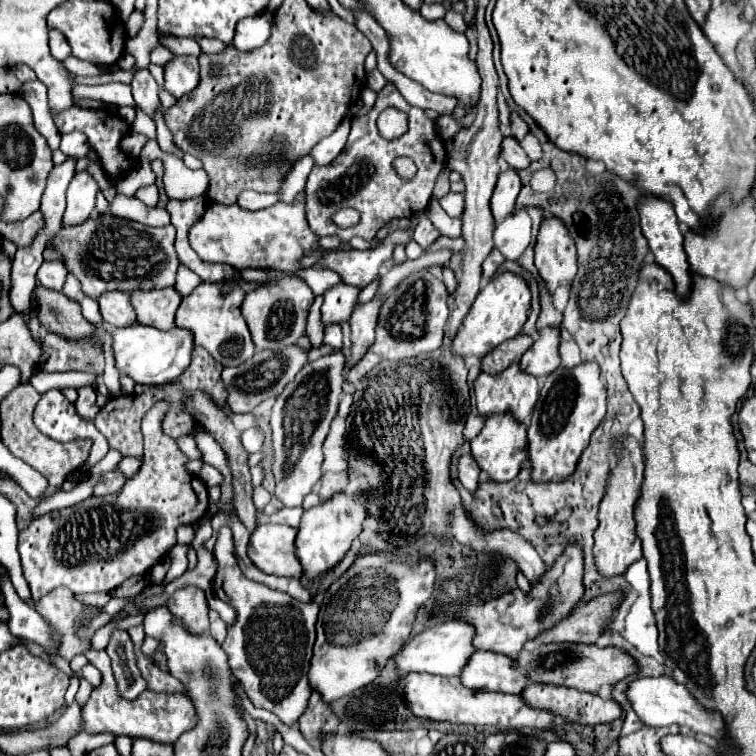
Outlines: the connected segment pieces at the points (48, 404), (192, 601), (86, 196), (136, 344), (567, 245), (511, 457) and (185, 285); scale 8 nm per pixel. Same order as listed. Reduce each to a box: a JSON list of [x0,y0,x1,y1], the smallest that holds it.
[[34,390,110,472],[168,586,208,634],[66,172,100,226],[112,326,192,384],[534,218,578,296],[470,416,526,482],[176,266,202,296]]

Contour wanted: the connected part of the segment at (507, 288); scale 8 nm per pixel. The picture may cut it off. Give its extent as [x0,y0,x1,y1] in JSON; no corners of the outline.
[452,272,530,360]

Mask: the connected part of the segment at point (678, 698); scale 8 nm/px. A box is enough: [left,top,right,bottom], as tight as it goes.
[626,676,724,740]

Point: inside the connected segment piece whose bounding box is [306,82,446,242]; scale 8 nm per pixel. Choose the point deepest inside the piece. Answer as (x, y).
(363, 178)

